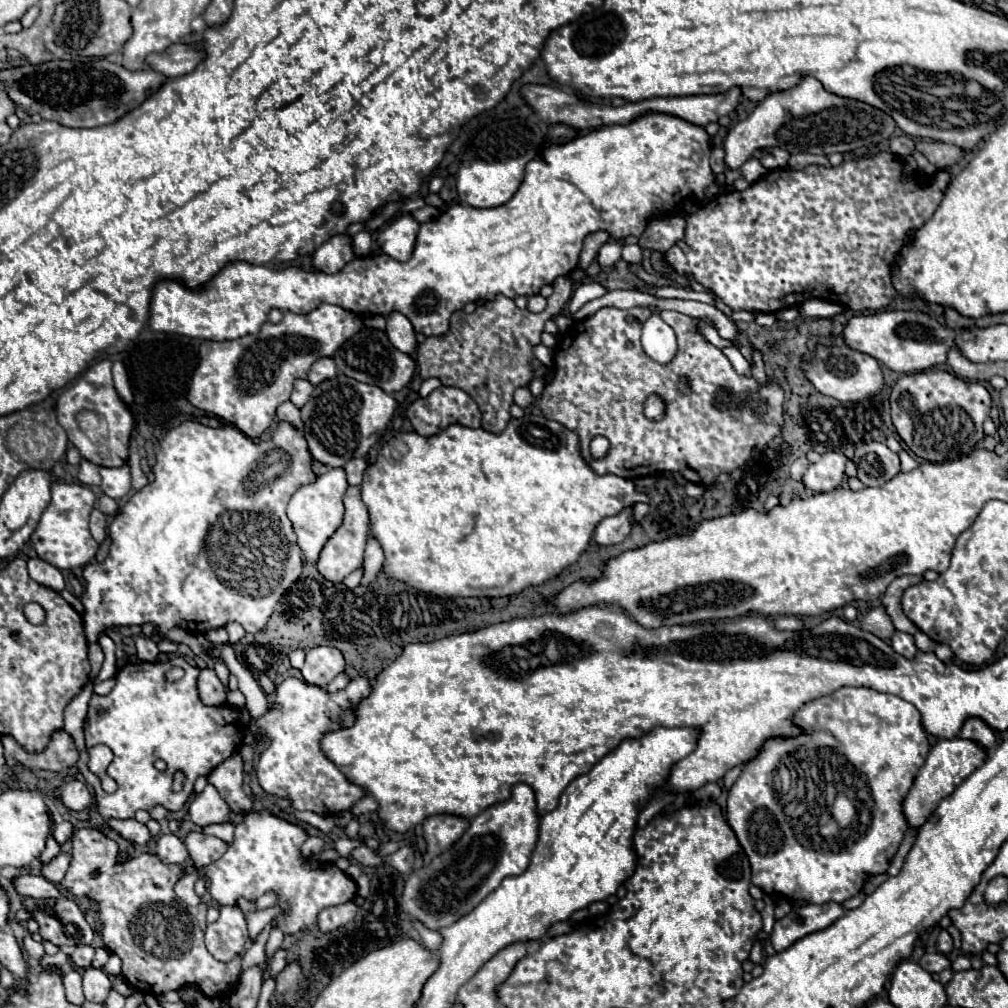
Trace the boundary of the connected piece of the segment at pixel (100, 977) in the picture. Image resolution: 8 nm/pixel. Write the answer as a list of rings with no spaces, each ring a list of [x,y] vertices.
[[[87,967],[83,971],[83,993],[87,1001],[93,1003],[105,1003],[109,997],[109,991],[113,989],[113,983],[107,973],[95,967]]]

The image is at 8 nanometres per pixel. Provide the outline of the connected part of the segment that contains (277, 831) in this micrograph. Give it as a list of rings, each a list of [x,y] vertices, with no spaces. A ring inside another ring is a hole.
[[[267,811],[245,813],[245,821],[235,827],[235,841],[227,847],[227,853],[201,871],[209,881],[211,897],[219,905],[235,905],[239,897],[255,901],[263,893],[275,891],[281,909],[291,909],[289,915],[277,915],[277,927],[285,935],[295,935],[305,927],[317,927],[317,913],[323,907],[351,901],[357,895],[357,885],[349,875],[331,865],[311,869],[299,855],[305,839],[307,833],[301,827]]]

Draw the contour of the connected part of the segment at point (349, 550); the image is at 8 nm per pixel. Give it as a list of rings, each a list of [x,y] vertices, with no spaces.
[[[349,487],[343,497],[343,503],[345,503],[343,523],[333,533],[329,543],[323,547],[319,561],[317,561],[319,573],[331,583],[341,583],[341,579],[345,575],[349,575],[351,571],[355,571],[363,565],[363,549],[366,546],[367,533],[369,533],[369,511],[361,499],[361,487]]]

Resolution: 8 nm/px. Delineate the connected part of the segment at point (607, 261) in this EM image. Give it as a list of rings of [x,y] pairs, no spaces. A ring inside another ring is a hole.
[[[611,239],[601,247],[597,255],[597,263],[601,267],[613,267],[621,259],[621,249],[623,249],[623,239]]]

